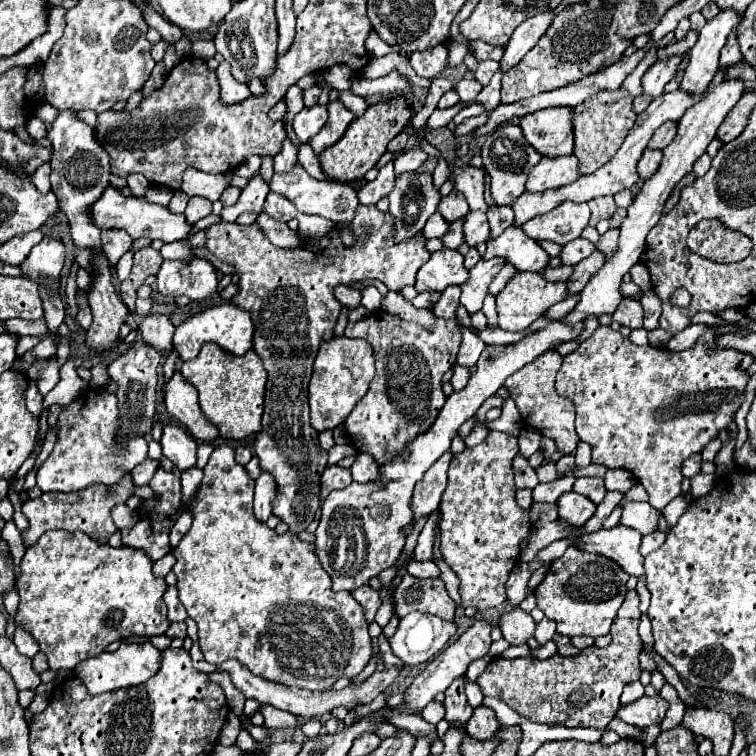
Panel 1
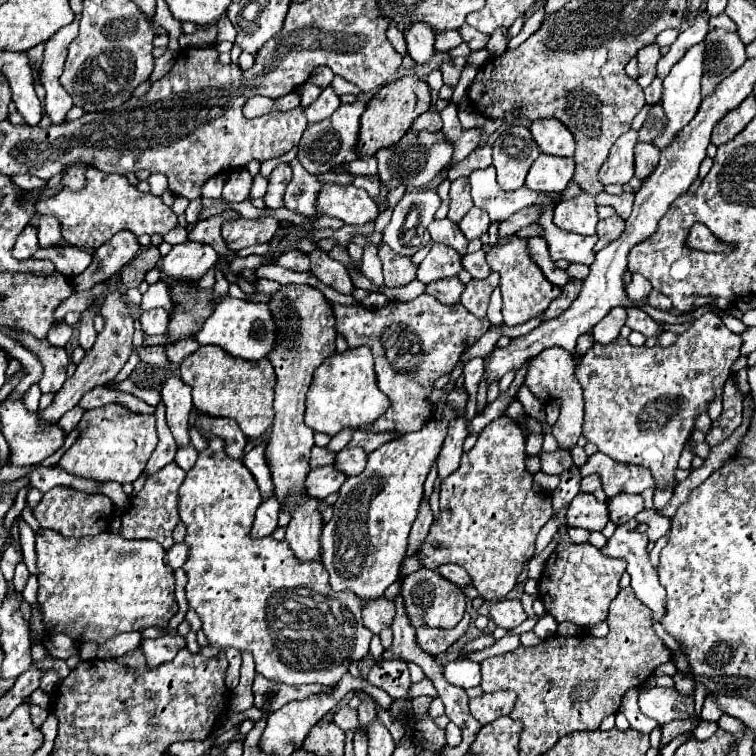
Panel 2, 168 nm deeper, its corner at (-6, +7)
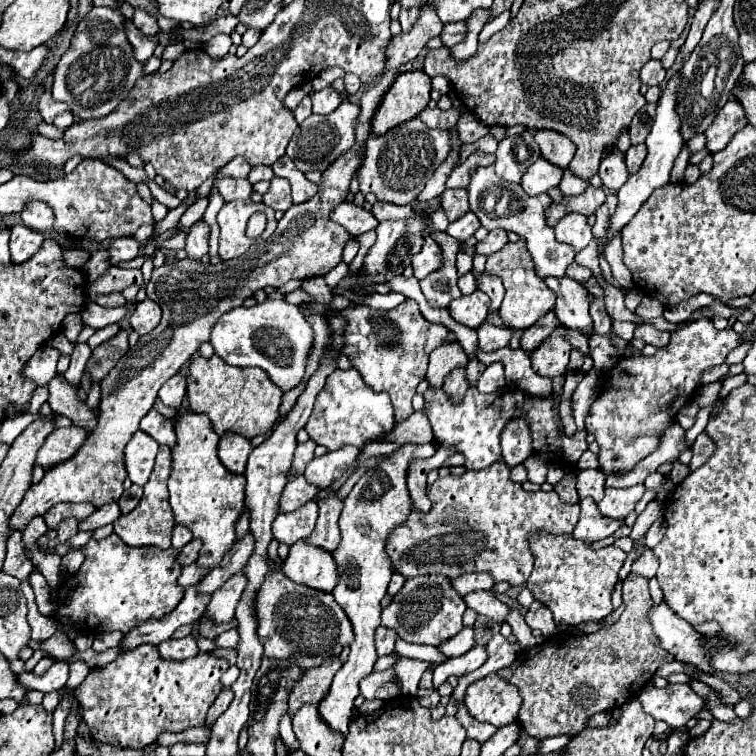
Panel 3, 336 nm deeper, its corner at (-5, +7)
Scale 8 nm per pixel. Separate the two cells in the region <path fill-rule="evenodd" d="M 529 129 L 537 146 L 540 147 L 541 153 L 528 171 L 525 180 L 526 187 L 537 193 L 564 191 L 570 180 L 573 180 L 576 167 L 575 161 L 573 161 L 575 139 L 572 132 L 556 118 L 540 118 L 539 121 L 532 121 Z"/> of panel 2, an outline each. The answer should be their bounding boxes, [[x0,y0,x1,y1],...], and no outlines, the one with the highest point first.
[[529,118,575,157],[525,153,575,193]]

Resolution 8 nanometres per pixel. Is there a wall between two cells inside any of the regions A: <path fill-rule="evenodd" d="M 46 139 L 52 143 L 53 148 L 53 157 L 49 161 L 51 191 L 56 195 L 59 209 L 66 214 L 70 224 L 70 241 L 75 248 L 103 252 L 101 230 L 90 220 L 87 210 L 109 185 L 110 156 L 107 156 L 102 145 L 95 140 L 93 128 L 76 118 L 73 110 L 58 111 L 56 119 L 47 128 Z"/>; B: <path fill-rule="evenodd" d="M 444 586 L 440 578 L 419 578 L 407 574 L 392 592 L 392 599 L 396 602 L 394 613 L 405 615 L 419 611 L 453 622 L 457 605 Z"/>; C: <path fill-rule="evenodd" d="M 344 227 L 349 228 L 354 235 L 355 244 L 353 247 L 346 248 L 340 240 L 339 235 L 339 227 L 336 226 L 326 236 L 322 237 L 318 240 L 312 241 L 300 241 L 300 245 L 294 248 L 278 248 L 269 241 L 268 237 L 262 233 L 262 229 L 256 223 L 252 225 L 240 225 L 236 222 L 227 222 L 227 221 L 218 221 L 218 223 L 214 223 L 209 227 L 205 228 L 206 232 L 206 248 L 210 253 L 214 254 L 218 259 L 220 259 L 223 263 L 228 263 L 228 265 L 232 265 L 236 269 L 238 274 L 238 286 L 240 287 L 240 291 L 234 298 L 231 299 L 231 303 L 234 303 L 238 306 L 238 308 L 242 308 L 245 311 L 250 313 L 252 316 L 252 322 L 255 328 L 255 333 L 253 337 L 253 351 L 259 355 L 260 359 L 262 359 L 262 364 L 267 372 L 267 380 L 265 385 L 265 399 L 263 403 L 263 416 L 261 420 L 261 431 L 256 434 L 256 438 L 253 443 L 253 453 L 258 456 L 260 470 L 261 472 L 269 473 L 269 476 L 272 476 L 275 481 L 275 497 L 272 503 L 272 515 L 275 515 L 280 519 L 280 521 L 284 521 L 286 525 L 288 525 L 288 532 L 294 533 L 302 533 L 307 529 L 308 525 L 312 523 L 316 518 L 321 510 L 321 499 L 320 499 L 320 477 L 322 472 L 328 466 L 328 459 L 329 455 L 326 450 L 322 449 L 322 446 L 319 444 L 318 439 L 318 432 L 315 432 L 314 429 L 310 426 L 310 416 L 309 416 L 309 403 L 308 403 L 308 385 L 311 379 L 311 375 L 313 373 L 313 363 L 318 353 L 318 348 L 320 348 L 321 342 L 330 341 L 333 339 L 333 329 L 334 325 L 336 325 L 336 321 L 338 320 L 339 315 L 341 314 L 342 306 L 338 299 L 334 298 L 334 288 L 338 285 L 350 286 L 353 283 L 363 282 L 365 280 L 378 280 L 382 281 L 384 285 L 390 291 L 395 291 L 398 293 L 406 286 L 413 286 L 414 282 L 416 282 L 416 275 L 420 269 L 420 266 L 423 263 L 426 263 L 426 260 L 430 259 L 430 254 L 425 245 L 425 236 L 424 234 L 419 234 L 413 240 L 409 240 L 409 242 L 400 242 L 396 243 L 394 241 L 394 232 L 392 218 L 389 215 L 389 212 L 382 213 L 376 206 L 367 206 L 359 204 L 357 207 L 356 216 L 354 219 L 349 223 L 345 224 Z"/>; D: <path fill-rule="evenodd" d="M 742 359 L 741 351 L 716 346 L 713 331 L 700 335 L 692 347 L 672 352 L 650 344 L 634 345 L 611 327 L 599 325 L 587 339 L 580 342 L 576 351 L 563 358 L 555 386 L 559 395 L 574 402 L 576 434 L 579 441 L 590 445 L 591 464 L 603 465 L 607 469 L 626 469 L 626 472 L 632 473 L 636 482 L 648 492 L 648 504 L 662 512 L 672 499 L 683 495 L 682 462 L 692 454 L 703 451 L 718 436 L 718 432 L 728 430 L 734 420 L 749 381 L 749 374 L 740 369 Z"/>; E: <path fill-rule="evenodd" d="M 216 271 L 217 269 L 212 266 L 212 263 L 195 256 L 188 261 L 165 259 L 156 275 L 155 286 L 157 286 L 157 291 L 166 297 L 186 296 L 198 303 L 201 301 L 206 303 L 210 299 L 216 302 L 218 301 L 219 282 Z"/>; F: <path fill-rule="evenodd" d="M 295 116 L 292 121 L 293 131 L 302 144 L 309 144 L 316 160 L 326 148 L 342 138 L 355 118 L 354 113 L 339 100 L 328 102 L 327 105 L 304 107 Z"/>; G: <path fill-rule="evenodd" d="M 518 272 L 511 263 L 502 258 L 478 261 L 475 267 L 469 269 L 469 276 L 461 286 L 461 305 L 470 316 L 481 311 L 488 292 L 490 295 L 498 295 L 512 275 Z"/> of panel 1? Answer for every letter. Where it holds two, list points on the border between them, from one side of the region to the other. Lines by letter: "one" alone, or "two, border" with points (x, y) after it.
A: one
B: one
C: one
D: one
E: one
F: two, border (327, 105), (327, 119), (321, 129), (306, 142)
G: two, border (505, 262), (488, 285), (489, 291)

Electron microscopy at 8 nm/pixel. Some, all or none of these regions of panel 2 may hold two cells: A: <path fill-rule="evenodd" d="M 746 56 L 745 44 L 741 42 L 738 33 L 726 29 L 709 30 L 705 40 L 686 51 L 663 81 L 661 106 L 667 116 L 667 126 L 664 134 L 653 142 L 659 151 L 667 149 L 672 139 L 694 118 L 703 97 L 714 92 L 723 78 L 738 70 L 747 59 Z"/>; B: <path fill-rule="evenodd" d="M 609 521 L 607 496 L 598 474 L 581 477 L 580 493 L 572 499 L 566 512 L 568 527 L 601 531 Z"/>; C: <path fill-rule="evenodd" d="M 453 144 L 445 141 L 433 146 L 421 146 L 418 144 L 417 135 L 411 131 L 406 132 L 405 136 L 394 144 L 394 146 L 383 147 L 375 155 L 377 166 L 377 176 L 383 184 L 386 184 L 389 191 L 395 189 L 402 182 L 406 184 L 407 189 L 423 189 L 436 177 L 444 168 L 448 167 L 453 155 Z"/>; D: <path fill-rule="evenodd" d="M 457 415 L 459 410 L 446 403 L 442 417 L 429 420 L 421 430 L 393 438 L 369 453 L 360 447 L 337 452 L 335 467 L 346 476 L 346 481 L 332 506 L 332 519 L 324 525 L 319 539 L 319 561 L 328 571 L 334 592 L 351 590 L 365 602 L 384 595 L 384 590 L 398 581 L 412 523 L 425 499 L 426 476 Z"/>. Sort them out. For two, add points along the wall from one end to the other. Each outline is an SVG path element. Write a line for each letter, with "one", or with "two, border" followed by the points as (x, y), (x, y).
A: two, border (706, 39), (708, 44), (704, 49), (703, 77), (700, 85), (700, 93), (703, 96)
B: two, border (580, 491), (591, 493), (600, 501), (606, 502)
C: one
D: two, border (368, 453), (366, 465), (363, 469), (356, 475), (346, 477)

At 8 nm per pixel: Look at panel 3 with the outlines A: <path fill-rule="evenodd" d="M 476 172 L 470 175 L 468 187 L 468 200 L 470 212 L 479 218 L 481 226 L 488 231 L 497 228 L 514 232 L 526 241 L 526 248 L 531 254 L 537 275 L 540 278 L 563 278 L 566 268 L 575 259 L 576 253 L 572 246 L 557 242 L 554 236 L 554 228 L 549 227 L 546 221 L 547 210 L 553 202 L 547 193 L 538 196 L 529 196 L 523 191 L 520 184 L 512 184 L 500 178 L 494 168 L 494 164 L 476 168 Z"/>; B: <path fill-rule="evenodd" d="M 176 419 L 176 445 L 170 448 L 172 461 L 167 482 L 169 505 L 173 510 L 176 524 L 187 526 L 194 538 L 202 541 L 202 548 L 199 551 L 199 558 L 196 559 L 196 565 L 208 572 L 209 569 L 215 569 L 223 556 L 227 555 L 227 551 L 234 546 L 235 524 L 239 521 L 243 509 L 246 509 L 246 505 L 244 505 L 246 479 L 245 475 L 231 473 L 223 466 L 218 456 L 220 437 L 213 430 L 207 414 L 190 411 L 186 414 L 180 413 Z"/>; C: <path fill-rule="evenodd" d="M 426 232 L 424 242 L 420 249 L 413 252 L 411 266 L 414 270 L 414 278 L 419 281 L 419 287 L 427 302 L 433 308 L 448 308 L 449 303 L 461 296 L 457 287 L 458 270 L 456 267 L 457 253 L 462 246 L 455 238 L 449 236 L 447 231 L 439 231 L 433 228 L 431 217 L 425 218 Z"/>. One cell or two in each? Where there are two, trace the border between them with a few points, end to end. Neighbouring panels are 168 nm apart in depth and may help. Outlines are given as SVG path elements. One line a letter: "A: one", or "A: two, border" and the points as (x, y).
A: one
B: one
C: two, border (427, 234), (430, 235), (440, 249), (441, 264), (436, 270), (418, 280)

